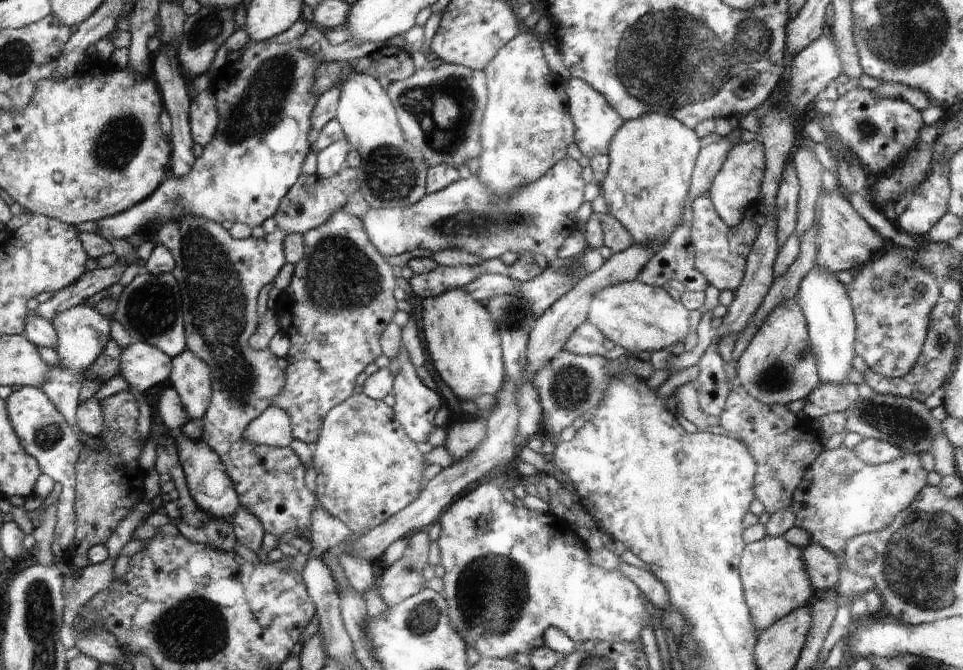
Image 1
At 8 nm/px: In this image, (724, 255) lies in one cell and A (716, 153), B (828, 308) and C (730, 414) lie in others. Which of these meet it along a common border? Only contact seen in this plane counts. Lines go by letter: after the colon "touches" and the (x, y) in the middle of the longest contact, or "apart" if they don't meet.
A: touches (697, 197)
B: apart
C: apart

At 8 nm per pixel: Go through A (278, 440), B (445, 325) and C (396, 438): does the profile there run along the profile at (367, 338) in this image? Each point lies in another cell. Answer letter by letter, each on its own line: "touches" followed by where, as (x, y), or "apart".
A: touches (286, 416)
B: apart
C: touches (325, 415)

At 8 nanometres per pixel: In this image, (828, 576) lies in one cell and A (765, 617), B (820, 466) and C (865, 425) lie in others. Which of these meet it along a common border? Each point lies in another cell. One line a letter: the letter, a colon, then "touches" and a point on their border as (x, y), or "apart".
A: touches (806, 570)
B: touches (834, 556)
C: apart

